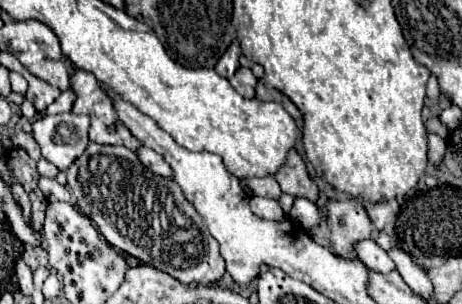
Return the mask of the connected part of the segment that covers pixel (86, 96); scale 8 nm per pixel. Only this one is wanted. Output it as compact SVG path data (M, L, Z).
M75 71L75 75L71 77L71 87L77 93L73 113L91 117L91 141L103 145L125 145L131 151L137 151L141 147L141 143L119 121L113 109L113 99L103 91L99 81L91 73Z

